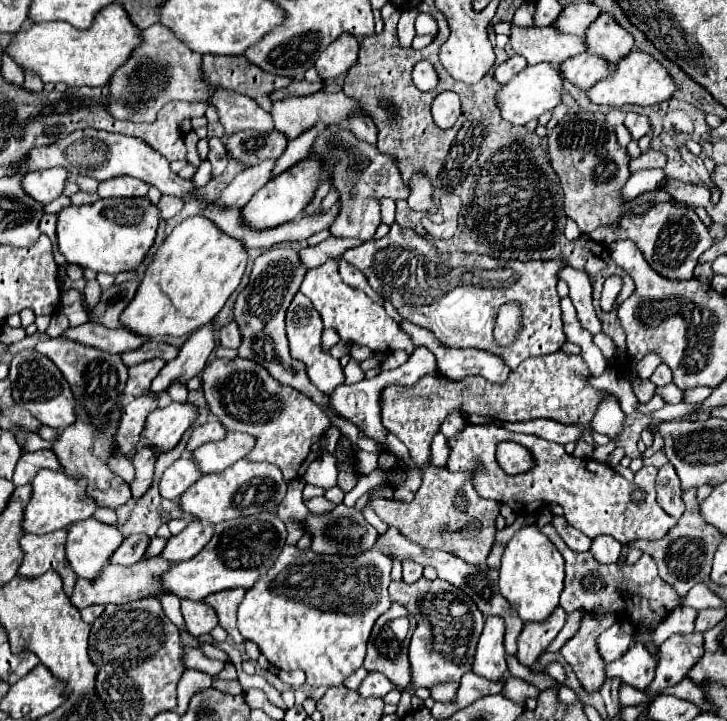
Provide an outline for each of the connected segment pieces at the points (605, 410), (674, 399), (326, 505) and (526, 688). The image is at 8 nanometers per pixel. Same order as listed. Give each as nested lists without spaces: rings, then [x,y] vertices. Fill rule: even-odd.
[[[614,395],[610,397],[602,397],[604,401],[600,401],[598,405],[598,411],[592,419],[592,429],[598,431],[598,433],[606,433],[610,435],[612,439],[620,433],[622,429],[622,423],[624,423],[624,413],[618,405],[618,401],[614,399]]]
[[[674,383],[664,385],[664,387],[656,387],[656,393],[662,395],[668,403],[680,403],[680,401],[684,401],[684,391],[676,389]]]
[[[314,497],[314,499],[306,501],[306,507],[308,507],[314,515],[326,515],[326,513],[334,511],[336,505],[334,505],[332,501],[328,501],[326,497]]]
[[[506,675],[502,677],[502,695],[518,705],[526,705],[526,699],[530,697],[538,697],[538,689],[530,683],[526,683],[524,679],[518,679],[518,677],[512,677],[512,675]]]

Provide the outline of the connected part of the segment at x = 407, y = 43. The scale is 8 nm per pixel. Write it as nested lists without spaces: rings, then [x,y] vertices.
[[[416,9],[404,11],[400,21],[398,21],[398,39],[400,39],[400,47],[402,49],[410,49],[412,47],[412,39],[416,37],[416,29],[414,29],[414,21],[418,17]]]

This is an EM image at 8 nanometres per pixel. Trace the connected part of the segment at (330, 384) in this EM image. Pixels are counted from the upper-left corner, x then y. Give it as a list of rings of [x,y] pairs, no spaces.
[[[300,291],[294,295],[294,299],[292,299],[292,303],[290,303],[288,311],[286,311],[286,333],[288,333],[292,357],[296,357],[296,359],[306,363],[310,381],[322,393],[332,393],[338,385],[344,383],[344,373],[342,373],[342,367],[340,367],[338,359],[334,359],[330,353],[322,351],[322,347],[320,347],[320,337],[322,337],[320,313],[316,313],[312,301],[304,293],[300,293]]]

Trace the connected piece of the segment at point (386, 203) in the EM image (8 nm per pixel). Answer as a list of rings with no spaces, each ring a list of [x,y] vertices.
[[[388,197],[380,199],[382,223],[386,223],[386,225],[392,225],[392,219],[394,219],[394,205],[396,205],[396,201],[394,201],[394,199],[388,199]]]

